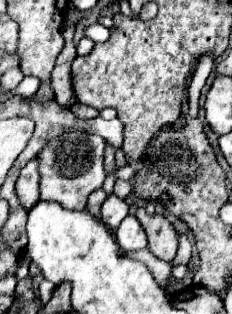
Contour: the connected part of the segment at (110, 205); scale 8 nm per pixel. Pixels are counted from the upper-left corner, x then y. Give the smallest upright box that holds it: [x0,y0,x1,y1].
[102,194,128,230]

